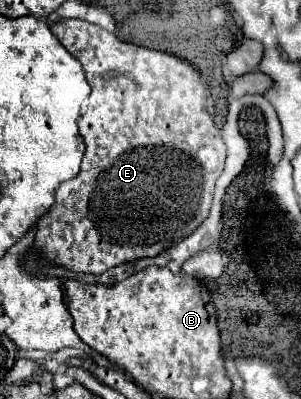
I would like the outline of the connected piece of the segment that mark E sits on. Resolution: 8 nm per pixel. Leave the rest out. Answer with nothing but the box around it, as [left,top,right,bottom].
[24,20,226,276]

